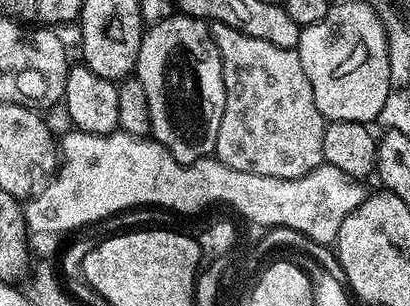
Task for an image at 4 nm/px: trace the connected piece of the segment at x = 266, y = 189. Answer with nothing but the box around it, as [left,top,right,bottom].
[22,129,369,245]

